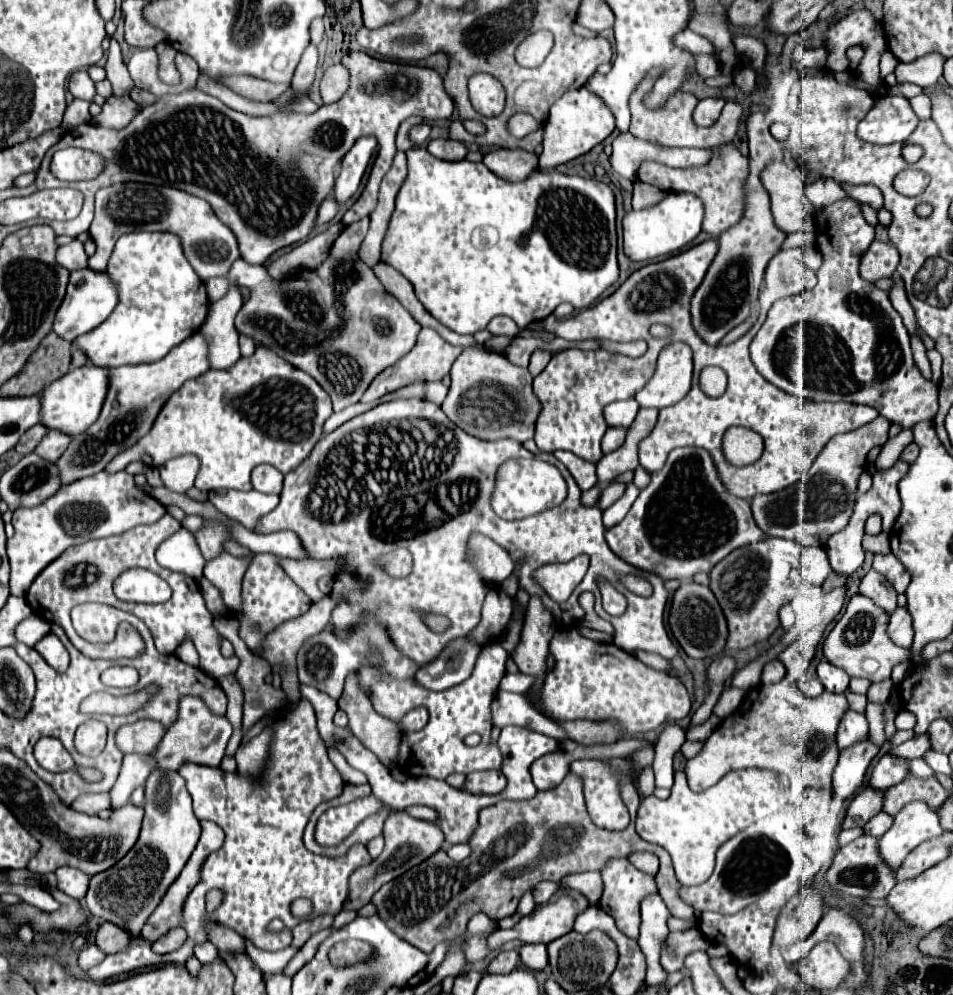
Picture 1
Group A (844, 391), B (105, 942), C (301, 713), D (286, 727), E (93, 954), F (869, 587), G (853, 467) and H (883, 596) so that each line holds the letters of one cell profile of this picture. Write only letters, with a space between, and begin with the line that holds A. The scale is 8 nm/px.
A
B
C D
E
F H
G

